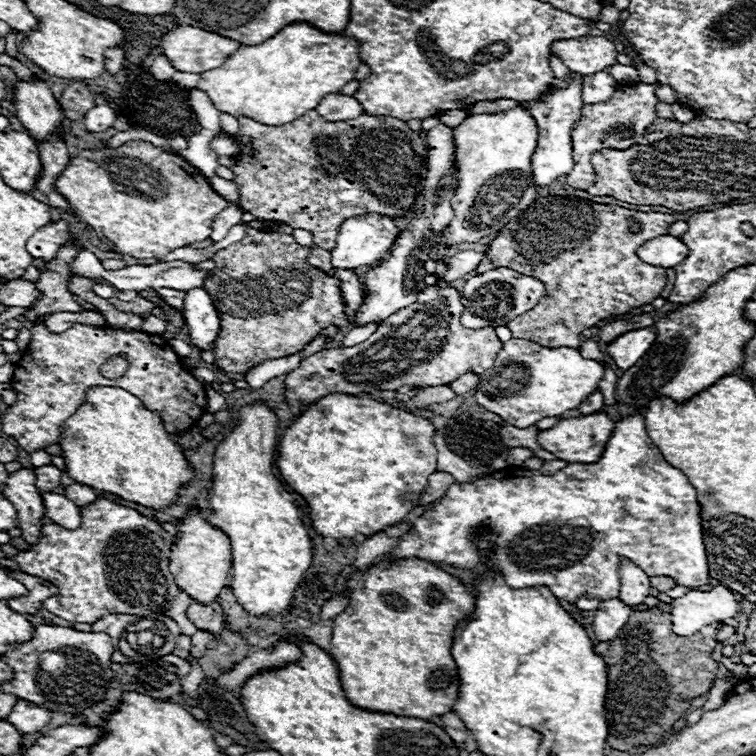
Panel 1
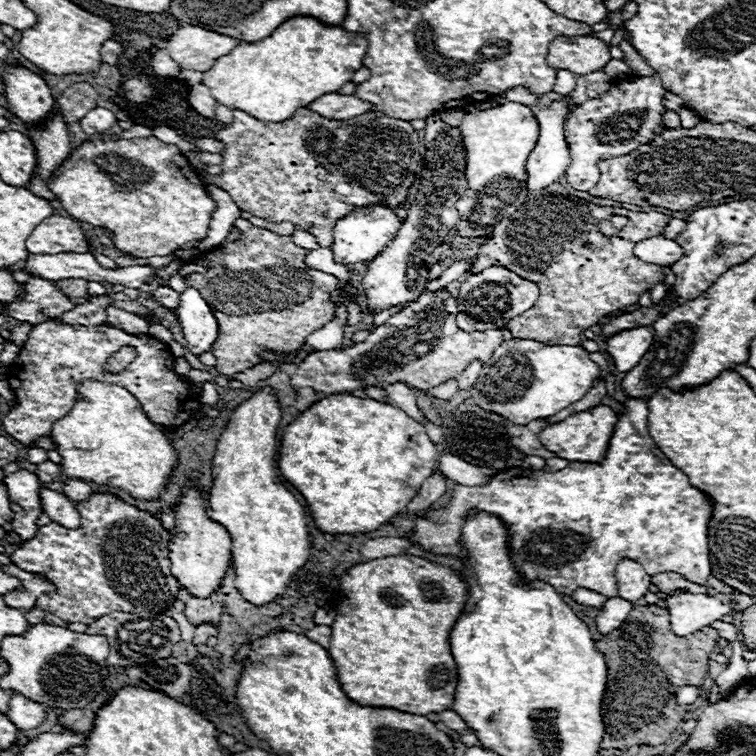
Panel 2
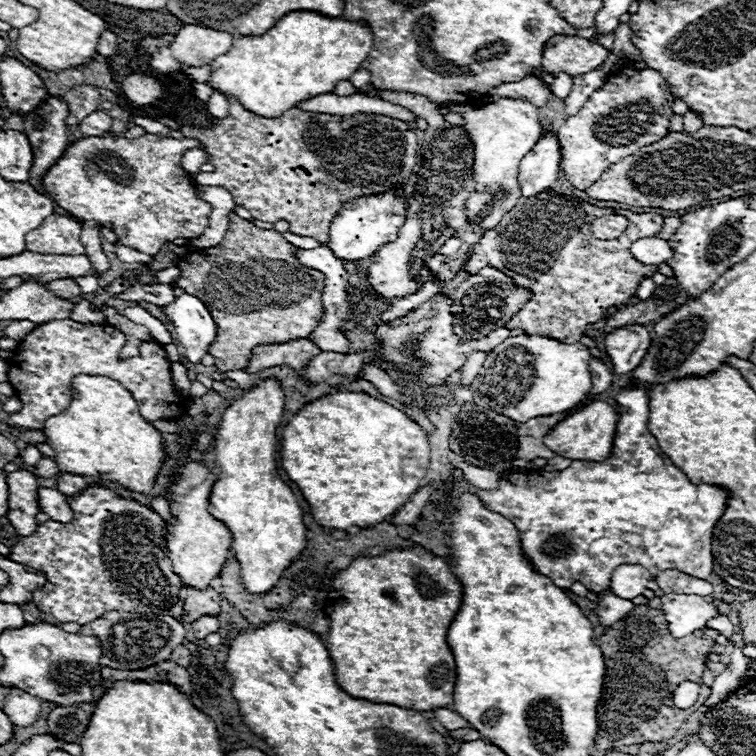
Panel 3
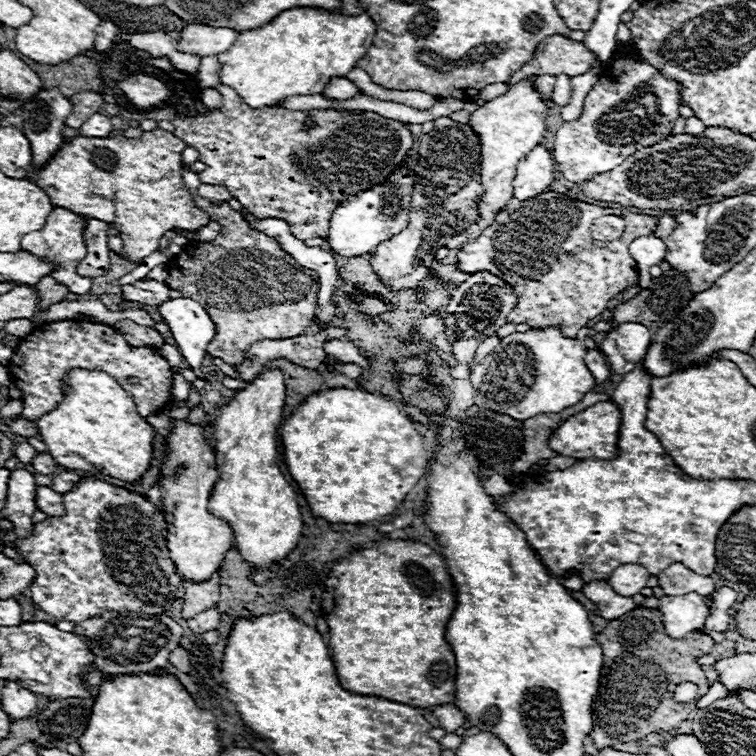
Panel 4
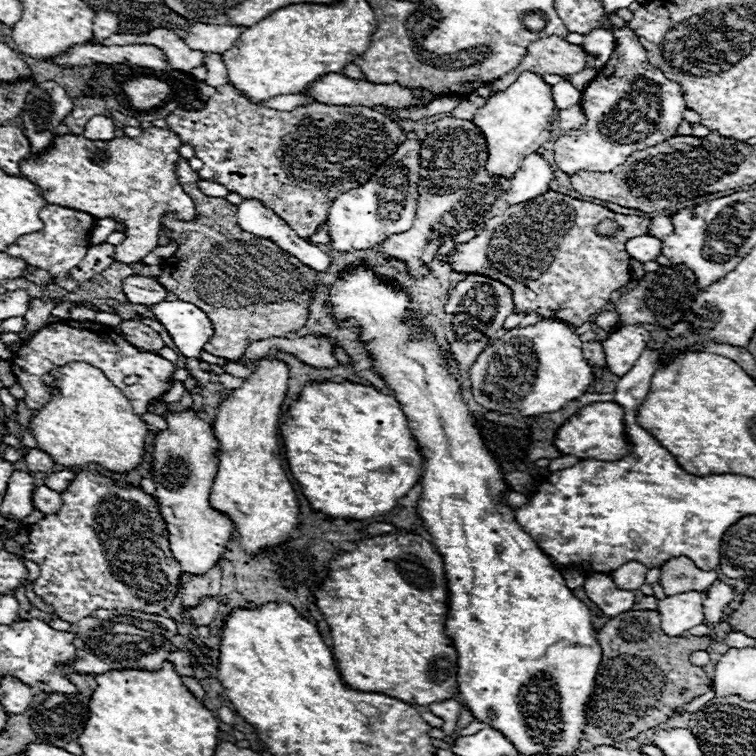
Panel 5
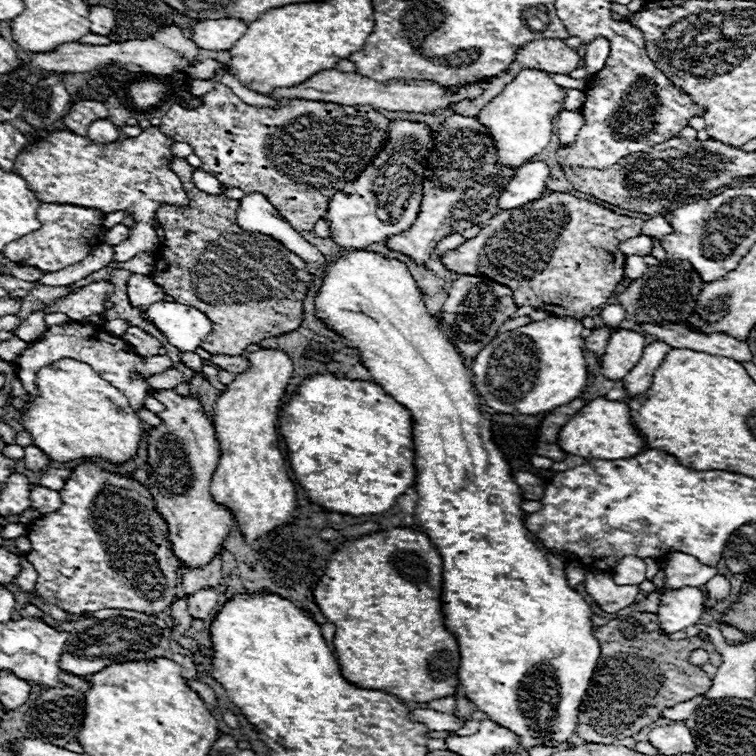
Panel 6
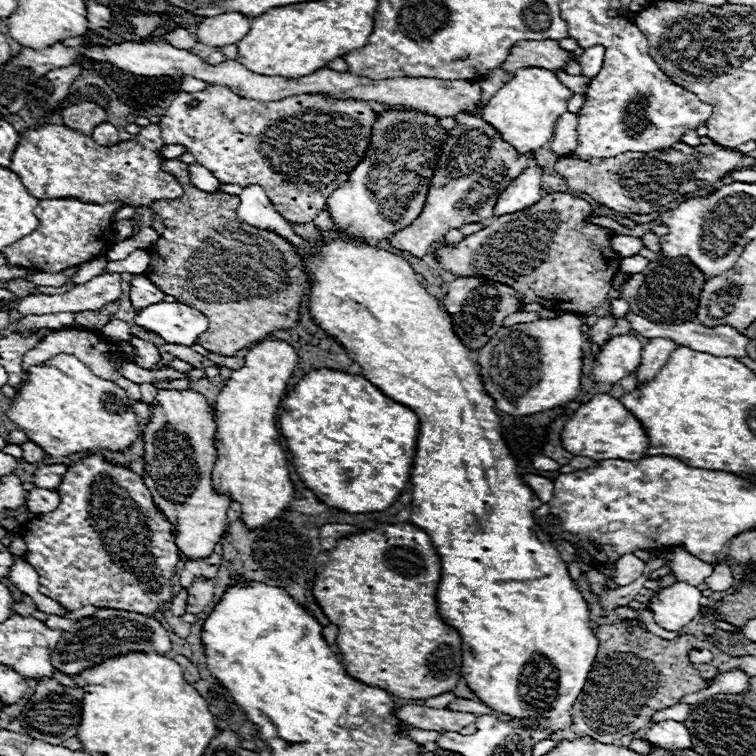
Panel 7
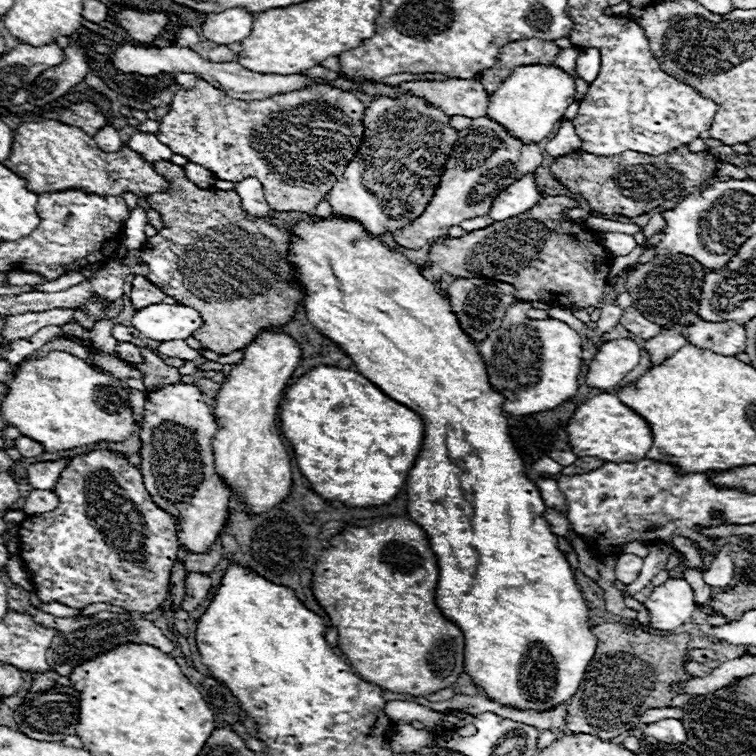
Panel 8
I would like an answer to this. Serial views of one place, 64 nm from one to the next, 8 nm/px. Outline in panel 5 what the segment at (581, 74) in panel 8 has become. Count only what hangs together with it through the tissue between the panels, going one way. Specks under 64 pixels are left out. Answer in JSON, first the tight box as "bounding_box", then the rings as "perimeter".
{"bounding_box":[584,30,614,70],"perimeter":[[[594,30],[584,38],[584,52],[588,54],[588,66],[594,70],[602,70],[608,58],[614,52],[614,38],[606,30]]]}

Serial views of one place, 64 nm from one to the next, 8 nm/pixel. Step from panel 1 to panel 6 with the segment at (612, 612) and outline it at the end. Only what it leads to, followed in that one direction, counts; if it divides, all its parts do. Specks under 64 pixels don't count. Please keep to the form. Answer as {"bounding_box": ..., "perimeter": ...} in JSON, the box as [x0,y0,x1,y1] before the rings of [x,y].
{"bounding_box":[586,572,638,612],"perimeter":[[[586,572],[586,592],[604,612],[618,612],[636,602],[638,586],[616,586],[608,572]]]}

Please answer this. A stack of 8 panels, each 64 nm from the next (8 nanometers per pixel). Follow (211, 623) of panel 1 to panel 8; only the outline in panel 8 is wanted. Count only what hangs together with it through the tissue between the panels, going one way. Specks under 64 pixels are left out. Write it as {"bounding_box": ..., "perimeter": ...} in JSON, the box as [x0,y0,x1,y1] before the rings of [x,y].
{"bounding_box":[182,538,222,574],"perimeter":[[[220,538],[210,546],[208,552],[202,552],[202,554],[184,552],[182,560],[184,560],[186,572],[204,572],[204,574],[210,574],[214,570],[214,566],[222,560],[222,542],[220,542]]]}

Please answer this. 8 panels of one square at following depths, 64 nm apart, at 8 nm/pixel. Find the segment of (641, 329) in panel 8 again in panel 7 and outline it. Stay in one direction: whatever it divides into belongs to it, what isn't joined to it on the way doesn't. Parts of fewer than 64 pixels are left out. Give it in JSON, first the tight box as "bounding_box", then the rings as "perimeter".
{"bounding_box":[626,310,748,358],"perimeter":[[[628,310],[626,320],[630,322],[630,328],[636,330],[644,338],[672,338],[680,346],[688,346],[688,348],[694,348],[698,352],[710,352],[710,354],[716,354],[716,356],[734,356],[734,358],[746,356],[748,338],[742,332],[738,332],[734,326],[728,326],[728,324],[724,324],[724,326],[712,326],[712,328],[704,326],[700,322],[688,322],[688,324],[680,324],[680,326],[664,326],[664,324],[648,322],[646,318],[634,314],[632,310]]]}

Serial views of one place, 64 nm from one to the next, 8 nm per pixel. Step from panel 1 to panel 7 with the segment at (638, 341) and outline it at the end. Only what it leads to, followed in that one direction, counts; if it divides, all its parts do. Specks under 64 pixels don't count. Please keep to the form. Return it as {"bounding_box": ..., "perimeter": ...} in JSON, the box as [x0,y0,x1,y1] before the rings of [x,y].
{"bounding_box":[590,334,642,384],"perimeter":[[[632,334],[610,338],[596,354],[590,376],[600,384],[616,384],[638,368],[642,362],[640,352],[642,344]]]}

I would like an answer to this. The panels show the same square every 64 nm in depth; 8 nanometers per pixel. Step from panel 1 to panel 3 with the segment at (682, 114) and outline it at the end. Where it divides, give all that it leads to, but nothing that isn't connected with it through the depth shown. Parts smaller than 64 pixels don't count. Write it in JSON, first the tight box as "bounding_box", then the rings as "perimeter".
{"bounding_box":[682,111,703,132],"perimeter":[[[689,111],[682,117],[684,130],[687,132],[695,132],[703,126],[702,119],[695,112]]]}

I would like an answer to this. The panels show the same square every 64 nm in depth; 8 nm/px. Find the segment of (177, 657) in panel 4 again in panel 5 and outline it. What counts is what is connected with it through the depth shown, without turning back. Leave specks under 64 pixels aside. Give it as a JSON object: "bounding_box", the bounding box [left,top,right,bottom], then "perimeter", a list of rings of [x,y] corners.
{"bounding_box":[168,650,194,676],"perimeter":[[[182,650],[170,652],[168,660],[174,662],[174,668],[176,668],[176,672],[178,672],[180,676],[194,676],[194,670],[192,670],[192,666],[190,666],[190,658],[188,658],[186,652],[182,652]]]}

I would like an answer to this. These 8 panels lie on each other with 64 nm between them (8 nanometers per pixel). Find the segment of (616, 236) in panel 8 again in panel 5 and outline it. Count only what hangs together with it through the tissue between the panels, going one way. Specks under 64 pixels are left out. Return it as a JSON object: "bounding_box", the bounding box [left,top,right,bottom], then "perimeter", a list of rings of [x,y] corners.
{"bounding_box":[626,236,662,262],"perimeter":[[[636,236],[636,238],[630,238],[626,242],[626,250],[632,258],[640,260],[640,262],[646,262],[646,260],[656,260],[656,256],[660,254],[662,250],[662,242],[654,236]]]}

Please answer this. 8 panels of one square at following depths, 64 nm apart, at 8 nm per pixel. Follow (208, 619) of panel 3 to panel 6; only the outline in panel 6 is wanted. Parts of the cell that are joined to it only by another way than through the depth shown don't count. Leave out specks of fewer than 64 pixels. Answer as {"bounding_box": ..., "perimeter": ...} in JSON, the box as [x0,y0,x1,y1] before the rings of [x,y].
{"bounding_box":[188,588,218,620],"perimeter":[[[202,588],[202,590],[196,590],[194,594],[190,594],[190,600],[188,600],[188,612],[190,616],[194,618],[200,618],[200,620],[208,620],[212,610],[216,608],[216,602],[218,602],[218,594],[214,588]]]}

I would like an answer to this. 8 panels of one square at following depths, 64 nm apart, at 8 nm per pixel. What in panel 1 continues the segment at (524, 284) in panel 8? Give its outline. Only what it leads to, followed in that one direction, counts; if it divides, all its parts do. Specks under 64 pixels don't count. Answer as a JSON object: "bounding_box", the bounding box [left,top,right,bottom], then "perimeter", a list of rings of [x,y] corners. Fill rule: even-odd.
{"bounding_box":[476,196,676,348],"perimeter":[[[538,196],[536,202],[528,206],[528,210],[522,210],[512,222],[508,222],[498,230],[498,236],[486,246],[484,258],[478,264],[476,272],[482,274],[486,270],[504,266],[544,282],[544,296],[540,298],[540,302],[520,318],[514,318],[512,322],[506,324],[512,332],[512,338],[524,338],[552,348],[556,346],[578,348],[582,330],[598,324],[604,318],[622,316],[630,312],[630,308],[650,304],[664,290],[666,270],[646,266],[646,262],[642,262],[636,256],[636,246],[640,246],[640,242],[646,242],[648,238],[668,234],[668,226],[674,220],[676,218],[672,214],[636,212],[626,210],[622,206],[596,204],[578,196]],[[630,218],[638,218],[642,222],[642,228],[638,232],[628,230]]]}

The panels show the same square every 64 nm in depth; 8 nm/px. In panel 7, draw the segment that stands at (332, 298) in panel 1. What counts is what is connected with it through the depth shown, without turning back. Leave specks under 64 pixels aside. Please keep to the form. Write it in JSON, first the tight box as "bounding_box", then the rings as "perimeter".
{"bounding_box":[144,160,310,356],"perimeter":[[[164,160],[162,170],[178,180],[184,194],[176,200],[162,198],[152,204],[152,210],[162,218],[166,228],[164,234],[148,250],[150,266],[144,274],[146,278],[150,278],[150,282],[160,286],[164,294],[174,296],[178,302],[188,302],[188,306],[196,306],[196,310],[200,310],[208,318],[210,326],[204,334],[200,334],[198,342],[208,352],[234,356],[238,350],[244,350],[264,336],[270,336],[274,330],[296,326],[298,308],[302,296],[308,294],[310,284],[302,260],[292,250],[294,246],[288,246],[288,240],[280,238],[276,232],[252,228],[240,222],[236,212],[240,204],[238,196],[230,196],[224,192],[208,194],[192,186],[188,178],[188,164],[180,160]]]}

